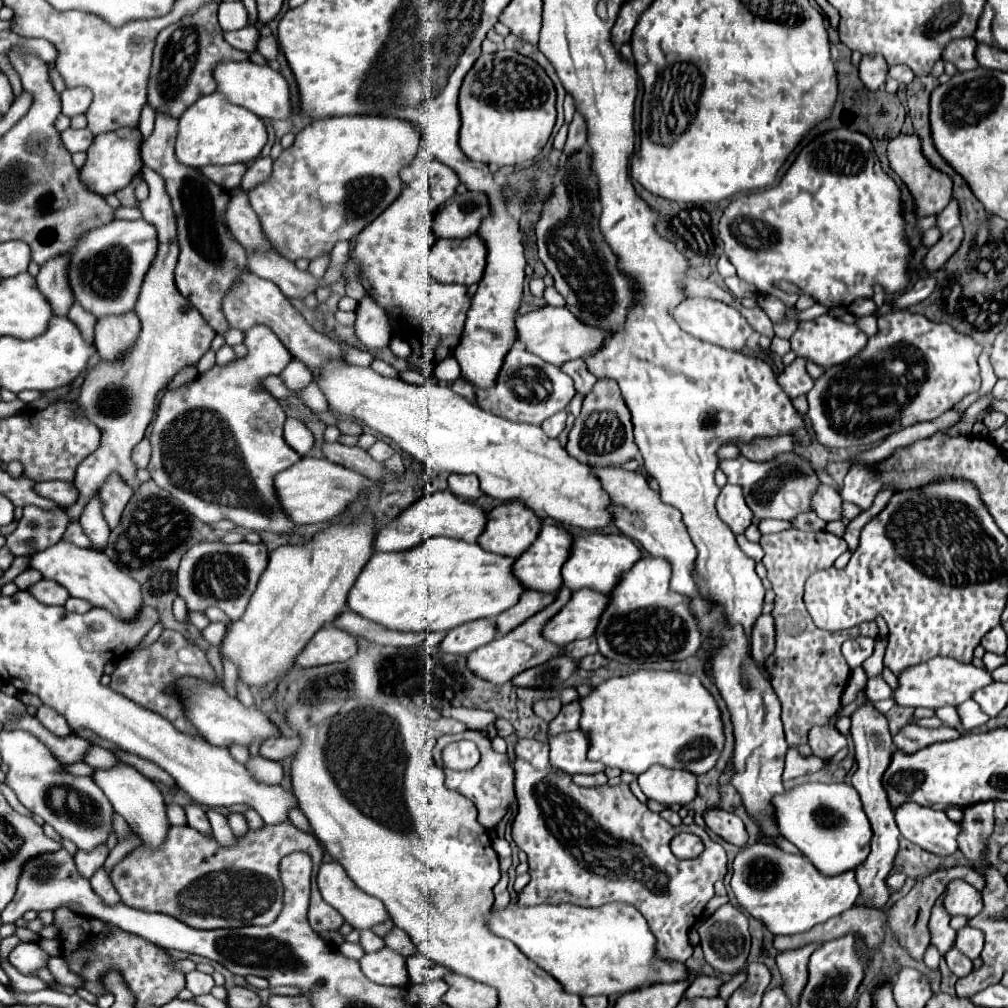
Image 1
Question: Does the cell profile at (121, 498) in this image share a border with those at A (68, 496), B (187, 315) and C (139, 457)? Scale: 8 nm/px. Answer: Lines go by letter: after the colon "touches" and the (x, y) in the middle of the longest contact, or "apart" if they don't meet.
A: apart
B: touches (122, 479)
C: apart

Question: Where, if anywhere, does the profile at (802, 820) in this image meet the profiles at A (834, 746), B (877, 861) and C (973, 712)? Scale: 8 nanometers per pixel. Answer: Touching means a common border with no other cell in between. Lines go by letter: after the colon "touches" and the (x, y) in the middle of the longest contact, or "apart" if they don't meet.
A: apart
B: touches (859, 798)
C: apart

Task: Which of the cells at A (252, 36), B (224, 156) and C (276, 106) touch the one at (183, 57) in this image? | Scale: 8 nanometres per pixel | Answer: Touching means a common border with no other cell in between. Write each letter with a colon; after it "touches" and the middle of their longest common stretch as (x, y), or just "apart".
A: touches (232, 45)
B: touches (194, 102)
C: touches (221, 63)

